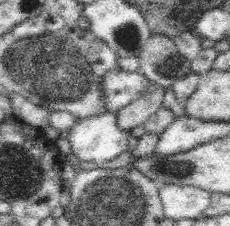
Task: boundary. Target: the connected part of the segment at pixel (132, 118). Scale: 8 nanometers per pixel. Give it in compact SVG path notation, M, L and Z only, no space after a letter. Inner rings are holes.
M155 84L154 90L149 92L149 95L143 95L137 101L119 109L116 112L117 128L121 131L131 132L138 125L143 125L154 112L159 110L160 106L163 106L164 93L165 88Z

